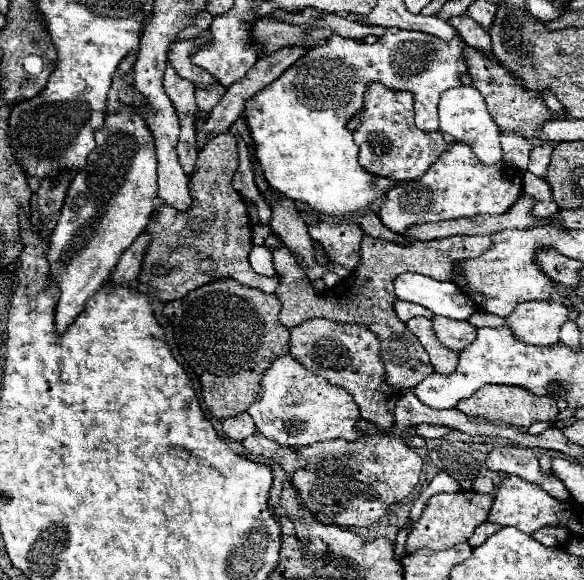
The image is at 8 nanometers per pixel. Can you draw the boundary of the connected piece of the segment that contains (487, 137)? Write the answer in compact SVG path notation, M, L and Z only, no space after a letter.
M456 86L454 90L446 90L440 98L438 110L440 110L440 128L438 130L442 134L450 134L456 142L470 144L476 158L480 158L480 162L484 162L488 166L502 162L502 148L500 148L500 138L498 138L500 130L486 110L484 96L474 86Z

